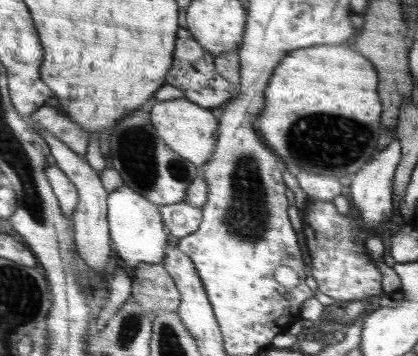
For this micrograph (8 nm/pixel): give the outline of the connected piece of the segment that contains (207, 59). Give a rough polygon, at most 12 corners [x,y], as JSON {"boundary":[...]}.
{"boundary":[[181,28],[169,85],[204,108],[235,88],[215,56]]}

